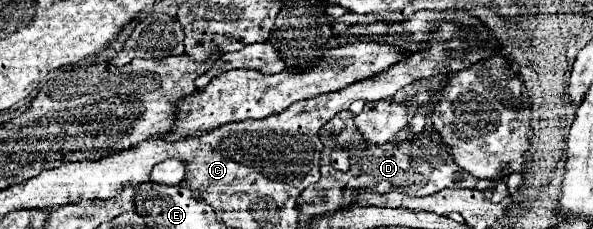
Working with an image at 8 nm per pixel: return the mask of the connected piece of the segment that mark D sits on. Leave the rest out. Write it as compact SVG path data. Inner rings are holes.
M342 110L320 128L320 140L324 144L324 154L320 160L322 178L314 184L314 190L318 190L318 194L326 194L326 202L338 202L338 208L350 206L360 190L374 194L402 192L410 196L428 196L444 188L476 188L478 184L478 178L466 174L454 162L450 148L440 138L440 134L436 134L436 130L424 130L422 136L378 146L362 140L360 130L354 126L354 114L350 110ZM336 148L348 148L350 168L346 172L336 170L330 162L330 154Z

